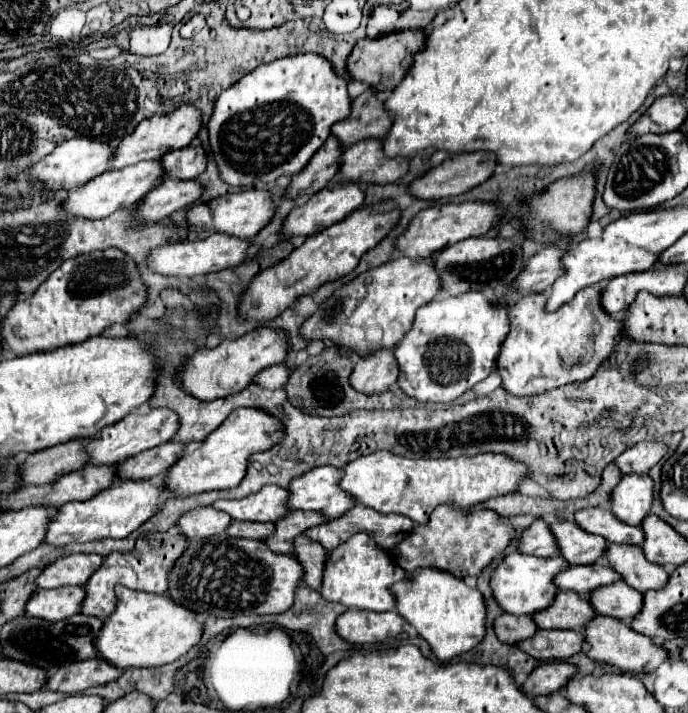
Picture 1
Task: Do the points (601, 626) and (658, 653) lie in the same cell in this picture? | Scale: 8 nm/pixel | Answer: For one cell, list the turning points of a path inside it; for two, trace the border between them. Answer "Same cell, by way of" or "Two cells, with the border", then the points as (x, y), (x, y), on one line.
Same cell, by way of (622, 628), (651, 650)

